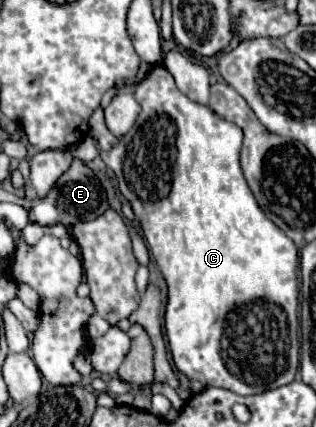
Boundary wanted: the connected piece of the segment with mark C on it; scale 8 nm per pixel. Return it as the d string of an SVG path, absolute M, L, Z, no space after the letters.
M154 64L148 76L134 86L134 98L142 106L142 112L136 118L134 128L122 136L122 140L108 152L100 152L102 160L108 168L114 170L118 188L122 196L130 202L134 214L142 222L142 236L146 240L146 246L150 254L154 256L166 284L168 284L168 306L166 306L166 336L170 342L172 358L176 368L186 374L190 380L200 380L204 386L220 386L228 388L240 396L260 394L284 384L290 384L298 370L298 356L300 356L300 344L298 344L298 248L294 242L272 222L266 218L266 214L260 210L256 198L252 198L252 190L248 190L248 182L244 182L244 174L240 170L240 146L244 132L232 124L224 122L212 108L192 102L186 94L182 94L172 78L172 74L162 66Z

